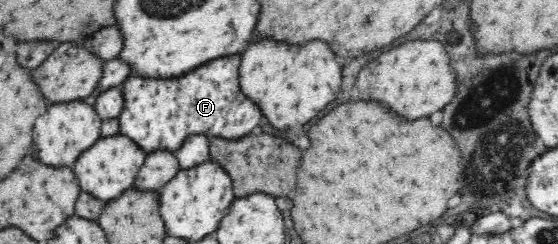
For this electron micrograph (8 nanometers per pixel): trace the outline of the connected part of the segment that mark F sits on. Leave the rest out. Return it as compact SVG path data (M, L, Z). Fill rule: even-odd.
M220 57L190 73L172 79L148 79L132 73L123 83L124 107L119 118L119 133L130 137L144 151L176 151L192 133L209 137L238 139L250 134L262 113L254 101L246 99L238 85L240 57Z

